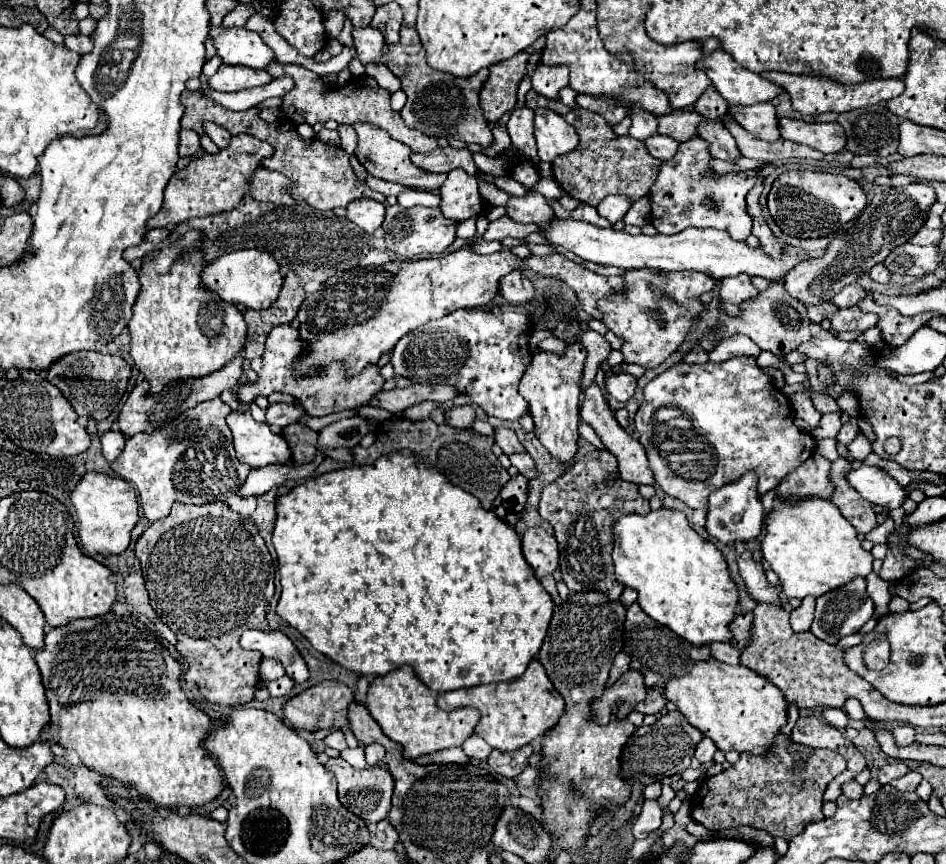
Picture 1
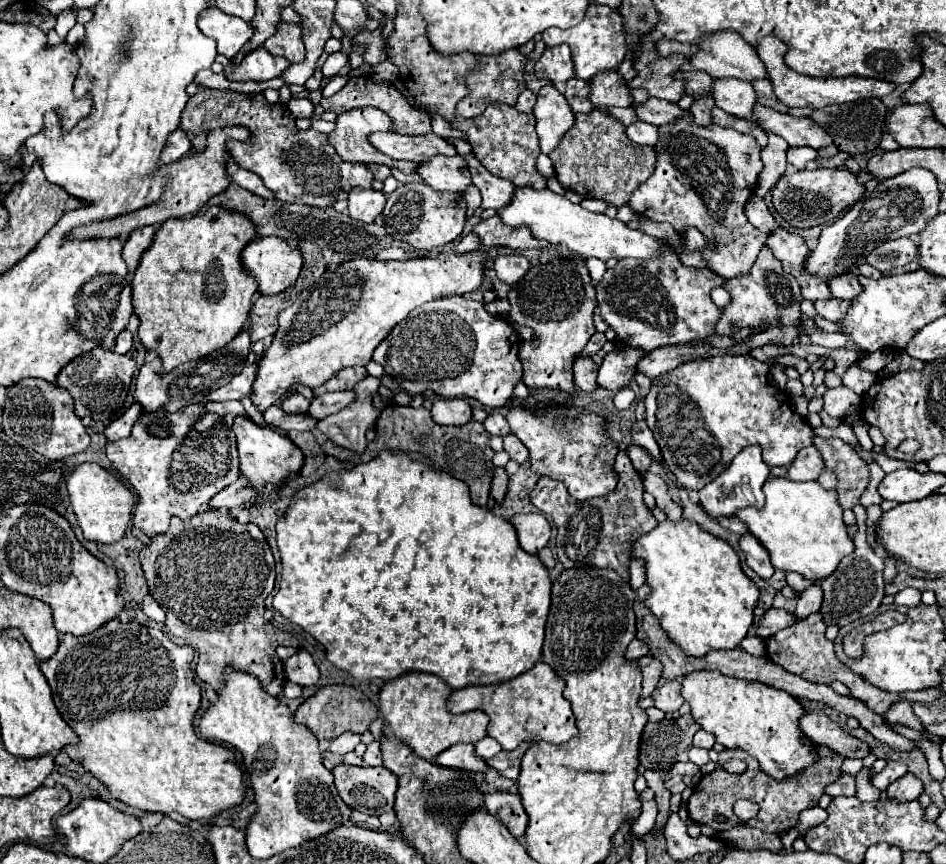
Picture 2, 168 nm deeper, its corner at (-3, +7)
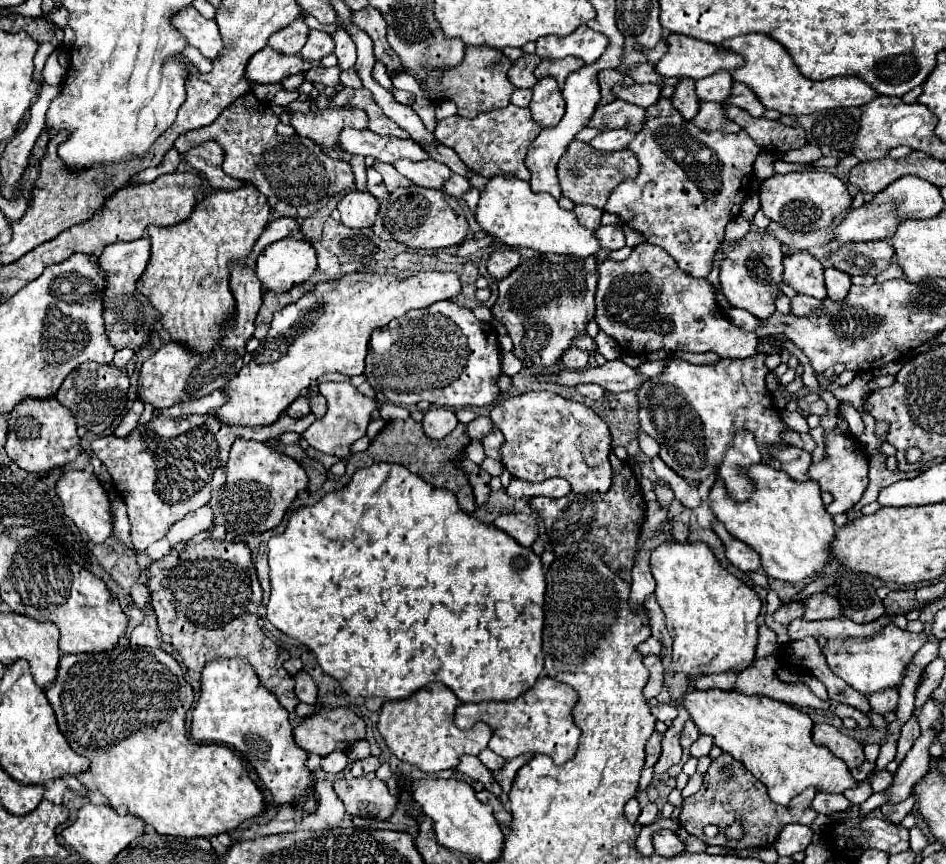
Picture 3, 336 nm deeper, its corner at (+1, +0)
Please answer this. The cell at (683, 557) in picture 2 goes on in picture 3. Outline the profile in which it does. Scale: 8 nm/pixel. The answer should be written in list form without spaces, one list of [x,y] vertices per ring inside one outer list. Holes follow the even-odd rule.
[[[662,542],[658,548],[652,550],[650,556],[650,570],[656,580],[656,602],[660,604],[666,628],[674,638],[672,644],[672,668],[676,672],[684,672],[688,676],[696,674],[720,674],[726,670],[744,670],[756,654],[756,640],[758,640],[758,624],[756,618],[760,614],[760,598],[758,594],[748,588],[742,580],[730,574],[726,568],[720,566],[712,548],[704,542]]]

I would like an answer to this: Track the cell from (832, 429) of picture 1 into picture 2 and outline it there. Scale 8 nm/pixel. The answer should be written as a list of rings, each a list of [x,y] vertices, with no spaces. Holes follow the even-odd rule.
[[[840,385],[836,389],[826,389],[826,393],[822,395],[824,399],[824,411],[830,415],[830,417],[842,417],[844,411],[854,403],[854,401],[860,401],[860,397],[850,391],[848,387]]]

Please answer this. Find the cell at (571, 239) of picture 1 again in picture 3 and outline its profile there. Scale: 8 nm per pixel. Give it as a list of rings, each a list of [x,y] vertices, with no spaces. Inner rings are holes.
[[[498,176],[488,180],[486,190],[480,192],[476,220],[486,234],[514,248],[532,248],[544,254],[570,254],[576,258],[596,256],[602,250],[596,232],[584,228],[574,212],[562,210],[558,200],[550,194],[534,194],[530,184],[518,178]]]

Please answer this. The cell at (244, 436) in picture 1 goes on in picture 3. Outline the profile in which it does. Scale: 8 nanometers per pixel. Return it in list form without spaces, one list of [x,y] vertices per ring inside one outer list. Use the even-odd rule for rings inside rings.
[[[236,438],[226,464],[226,482],[214,490],[208,506],[214,512],[214,524],[222,524],[238,534],[266,532],[282,522],[288,506],[300,490],[306,490],[306,484],[306,472],[294,458],[264,442]]]

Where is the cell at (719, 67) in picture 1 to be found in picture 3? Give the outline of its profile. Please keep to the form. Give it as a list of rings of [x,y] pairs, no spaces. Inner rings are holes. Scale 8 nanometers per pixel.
[[[680,34],[668,36],[668,52],[662,56],[658,66],[658,74],[670,78],[706,78],[716,74],[718,70],[738,70],[744,66],[744,58],[736,54],[734,50],[722,50],[716,44],[694,40],[694,38],[682,38]]]

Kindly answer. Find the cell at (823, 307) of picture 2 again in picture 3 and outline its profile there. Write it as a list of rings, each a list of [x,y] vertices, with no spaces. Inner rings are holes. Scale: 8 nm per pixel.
[[[800,294],[792,300],[792,314],[794,316],[808,316],[818,308],[822,308],[822,300],[816,300],[816,298],[810,298],[810,296]]]

